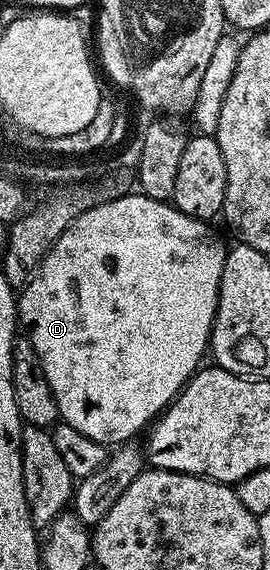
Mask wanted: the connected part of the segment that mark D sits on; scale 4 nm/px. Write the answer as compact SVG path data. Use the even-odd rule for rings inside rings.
M127 193L118 199L107 199L104 203L89 207L84 214L76 216L68 229L64 229L34 276L26 282L17 296L18 317L24 328L25 338L30 339L36 353L40 353L40 365L44 365L44 377L48 377L48 385L52 385L61 422L72 425L72 429L80 429L84 437L92 437L92 441L97 443L122 445L133 440L137 431L145 432L178 398L178 392L190 382L195 371L199 370L203 362L202 354L207 354L210 331L214 328L214 314L218 308L220 277L224 273L228 247L227 244L222 244L221 237L209 226L209 222L186 216L169 202L150 199L141 193Z

